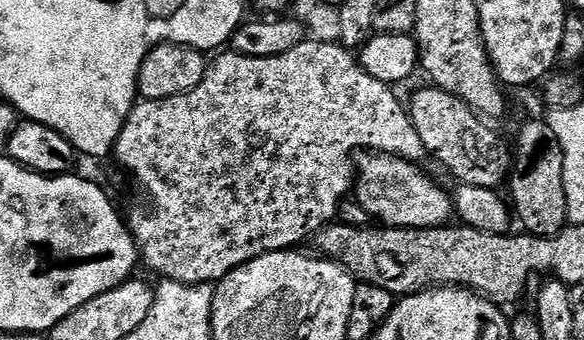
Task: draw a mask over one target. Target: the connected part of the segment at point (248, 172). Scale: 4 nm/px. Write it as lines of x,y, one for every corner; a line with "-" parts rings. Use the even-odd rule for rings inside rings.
309,38
304,40
298,46
294,46
294,50
290,50
286,54
282,54
278,58
250,58
249,56
241,56
238,52
231,50
225,51
215,61
214,59
209,63
206,74
202,78
202,82
198,82
198,86
193,92
187,92
181,96
175,96
174,98
166,98
165,100
140,100
136,107
133,108
132,113
128,116
127,122
122,126
122,134
118,134
116,139
116,147
114,149
114,157
129,172
130,175
136,179
138,187
144,191
144,201
141,204
136,204
132,208
132,213
126,216
126,223
132,233
132,239
136,241
136,247
138,249
139,259
152,272
157,272
157,277
166,280
177,280
183,284
211,284
215,285
217,282
225,280
232,271
238,266
242,266
246,262
250,262
254,258
258,258
262,254
267,252
283,252
285,250
295,249
300,246
303,240
311,241
315,237
317,232
321,232
323,228
327,228
329,224
333,223
340,215
340,209
345,203
346,197
344,195
351,193
354,188
354,156
352,160
352,151
355,148
364,148
360,150
367,150
372,154
387,154
390,156
400,156
404,160
411,160
413,162
420,162
425,159
426,153
422,146
422,138
418,138
418,130
414,130
412,125
412,118
408,115
408,109
400,100
395,96
393,89
387,84
378,82
378,78
370,78
370,74
366,74
366,70
362,67
359,59
349,49
345,48
343,44
339,42
333,42
333,44
323,44
320,40
315,38

